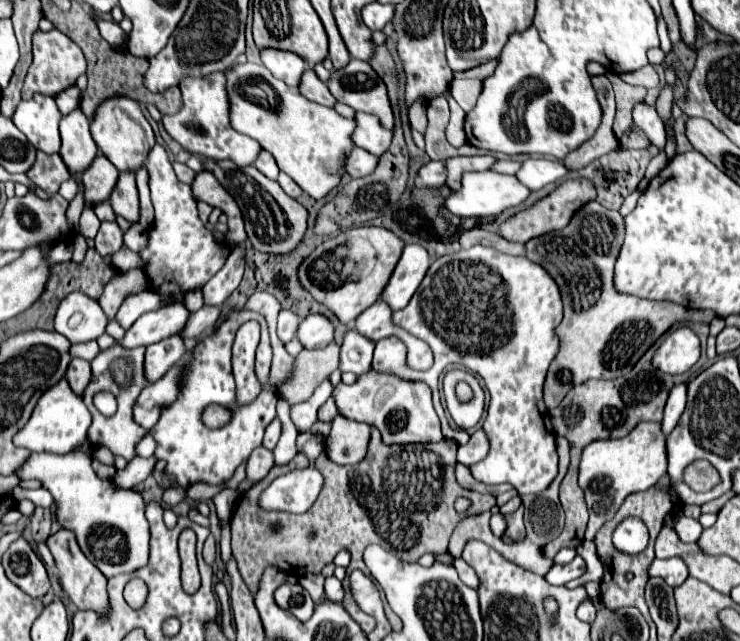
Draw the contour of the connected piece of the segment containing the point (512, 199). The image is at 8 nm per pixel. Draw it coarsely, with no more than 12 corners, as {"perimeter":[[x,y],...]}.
{"perimeter":[[462,175],[444,201],[458,217],[496,217],[530,191],[514,175]]}

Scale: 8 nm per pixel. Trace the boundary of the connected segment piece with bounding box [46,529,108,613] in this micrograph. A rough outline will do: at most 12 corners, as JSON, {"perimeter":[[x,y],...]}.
{"perimeter":[[72,531],[46,541],[60,585],[78,609],[108,613],[106,577]]}

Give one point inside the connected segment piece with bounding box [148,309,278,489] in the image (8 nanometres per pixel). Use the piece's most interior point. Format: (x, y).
(193, 454)

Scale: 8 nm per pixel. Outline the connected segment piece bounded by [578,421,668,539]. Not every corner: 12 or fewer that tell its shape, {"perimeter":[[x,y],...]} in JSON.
{"perimeter":[[660,423],[584,447],[586,539],[666,475]]}

